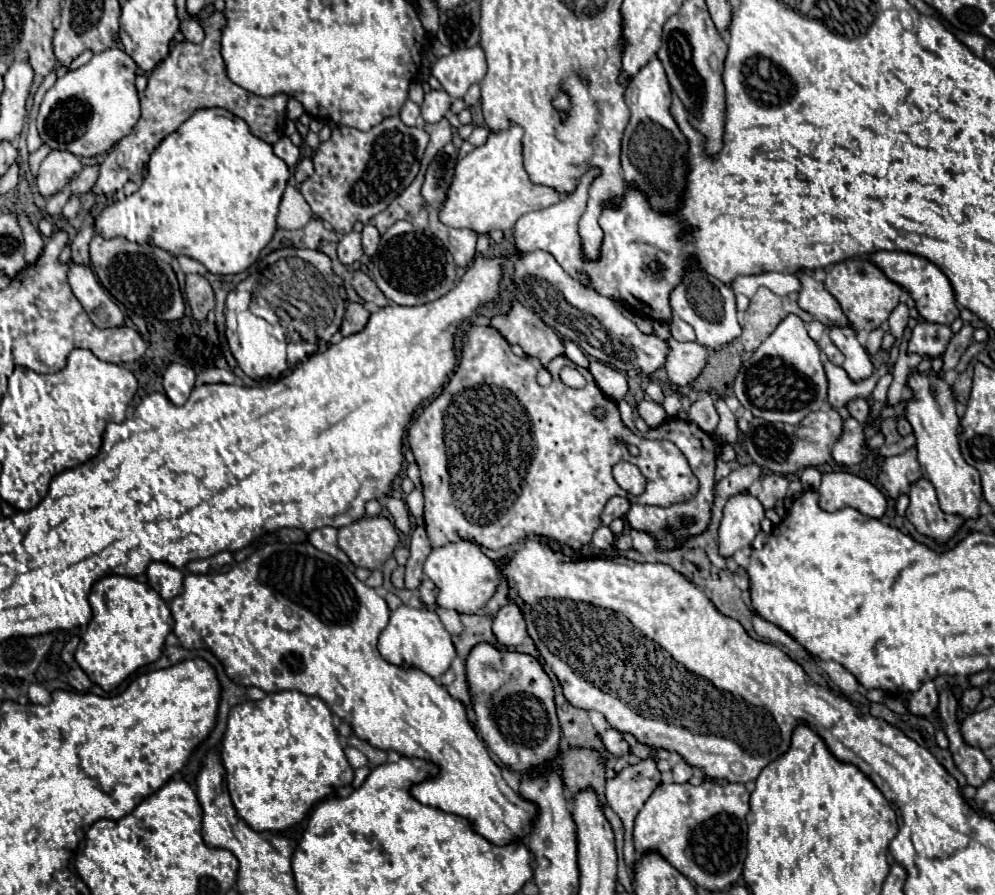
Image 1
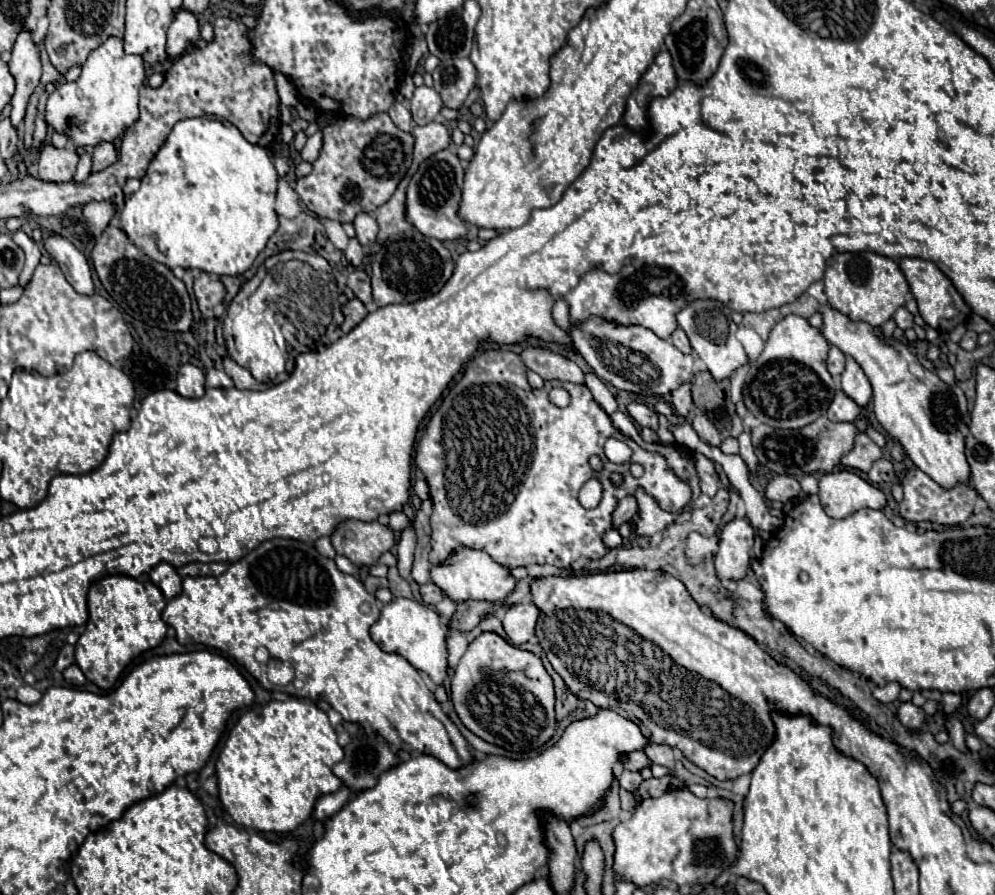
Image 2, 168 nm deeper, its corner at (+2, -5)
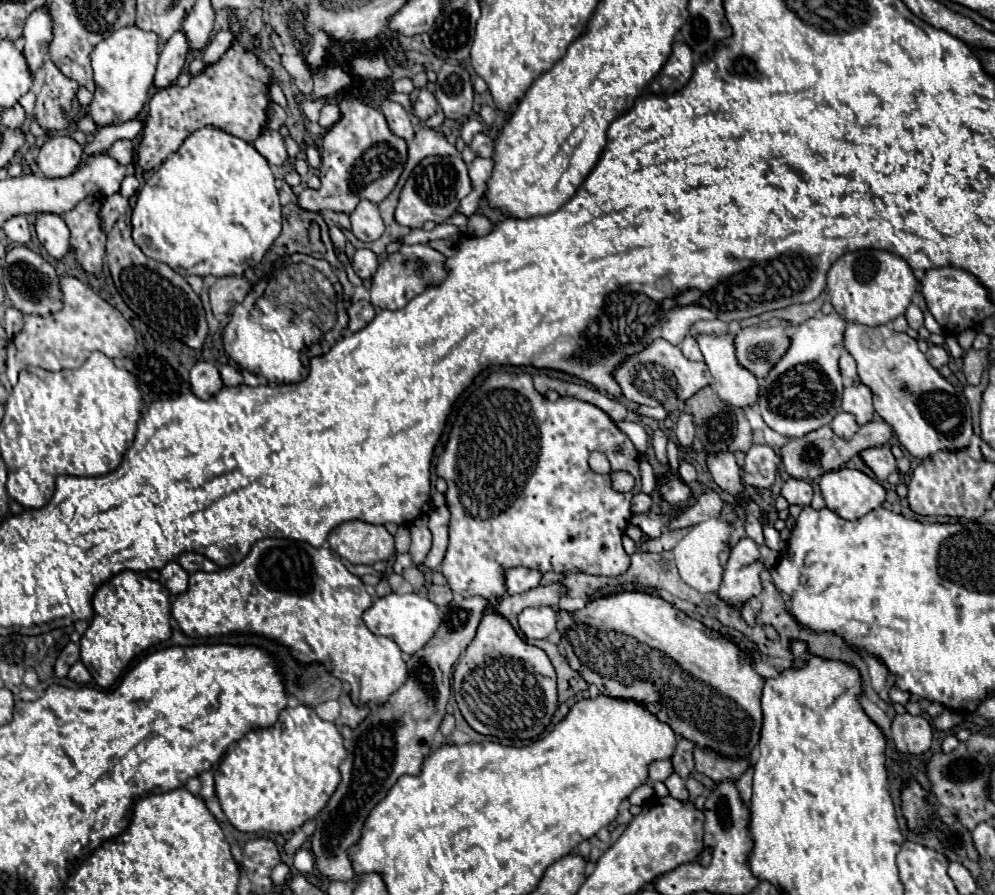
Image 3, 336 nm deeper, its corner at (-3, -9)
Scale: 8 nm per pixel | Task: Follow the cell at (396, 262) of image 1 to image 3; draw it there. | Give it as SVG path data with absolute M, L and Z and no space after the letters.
M427 244L401 246L395 254L387 256L379 264L379 268L373 276L373 284L371 284L371 304L375 308L385 308L385 310L405 308L405 304L411 298L423 294L431 286L439 286L447 278L445 262L447 262L447 258Z

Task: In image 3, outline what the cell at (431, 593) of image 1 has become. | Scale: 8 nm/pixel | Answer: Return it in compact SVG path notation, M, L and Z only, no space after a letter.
M431 586L429 590L427 590L427 598L433 602L433 604L437 604L437 606L447 606L449 602L451 602L451 590L449 590L449 586Z

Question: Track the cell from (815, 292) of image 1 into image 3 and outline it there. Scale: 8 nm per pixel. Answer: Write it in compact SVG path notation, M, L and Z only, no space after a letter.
M847 324L843 338L845 338L845 350L857 362L861 382L867 384L873 392L875 412L895 430L899 442L913 458L927 460L937 452L957 452L969 446L973 428L971 428L971 410L967 398L959 394L957 388L927 362L925 354L917 348L917 342L911 336L899 334L891 326Z

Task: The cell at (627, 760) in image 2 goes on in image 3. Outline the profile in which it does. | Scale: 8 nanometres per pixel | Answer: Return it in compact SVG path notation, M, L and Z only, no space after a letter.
M655 760L649 764L649 780L657 782L657 780L665 780L669 774L673 772L673 766L669 760Z

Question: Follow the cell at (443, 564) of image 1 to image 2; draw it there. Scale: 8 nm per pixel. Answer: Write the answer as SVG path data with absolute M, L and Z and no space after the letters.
M458 548L444 564L432 566L430 576L432 576L432 582L438 584L442 588L442 592L456 602L460 602L460 600L498 602L498 600L508 598L508 594L512 594L512 590L516 586L516 578L510 574L508 568L494 562L486 552L470 550L470 548Z

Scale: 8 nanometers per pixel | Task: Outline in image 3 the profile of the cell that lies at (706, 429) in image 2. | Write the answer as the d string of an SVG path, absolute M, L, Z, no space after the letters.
M707 452L707 468L721 490L737 496L743 492L739 466L733 452Z

